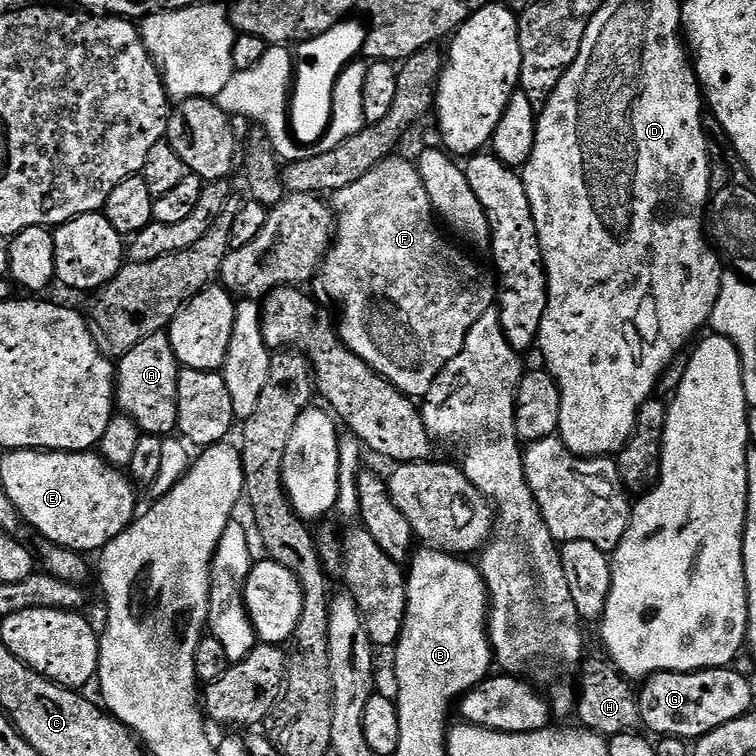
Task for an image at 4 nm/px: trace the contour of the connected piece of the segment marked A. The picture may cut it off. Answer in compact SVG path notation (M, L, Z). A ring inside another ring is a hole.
M167 331L150 334L150 338L142 338L138 346L130 349L125 356L119 357L114 368L114 404L123 415L128 416L140 427L141 433L149 436L167 437L177 431L178 418L178 378L182 366L177 362L172 343Z

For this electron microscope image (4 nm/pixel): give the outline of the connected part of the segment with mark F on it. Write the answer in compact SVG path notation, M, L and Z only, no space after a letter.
M392 154L387 159L376 164L362 178L350 183L344 189L338 189L331 193L330 204L338 217L338 227L334 232L334 243L329 247L322 263L318 269L318 281L324 287L324 292L332 300L340 303L340 320L338 316L338 335L345 346L358 358L362 358L379 376L385 376L394 387L403 392L409 398L423 398L430 390L434 378L446 364L451 362L460 353L466 342L466 334L482 314L489 311L490 304L484 297L484 280L480 277L480 268L468 256L463 256L446 237L445 233L438 227L437 217L432 210L430 194L426 194L426 186L422 186L420 169L415 163L403 160L399 154Z

